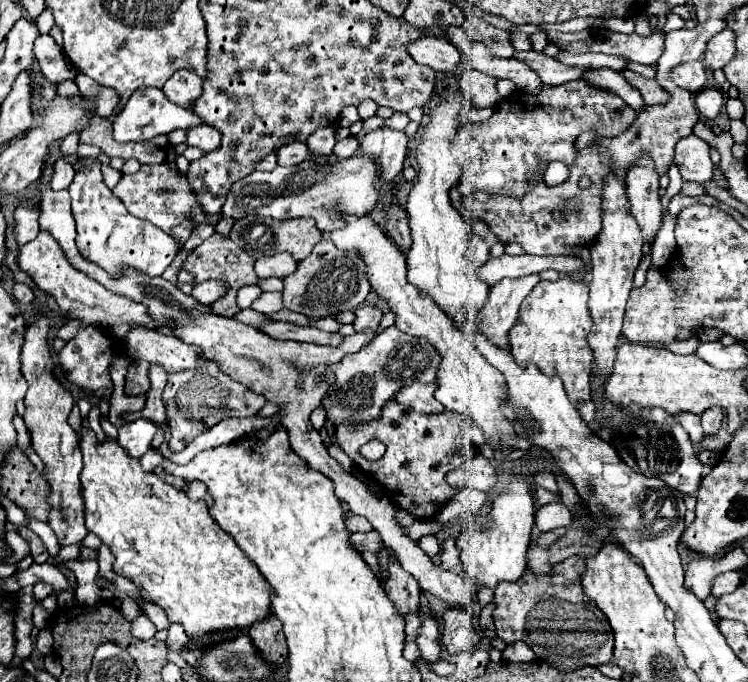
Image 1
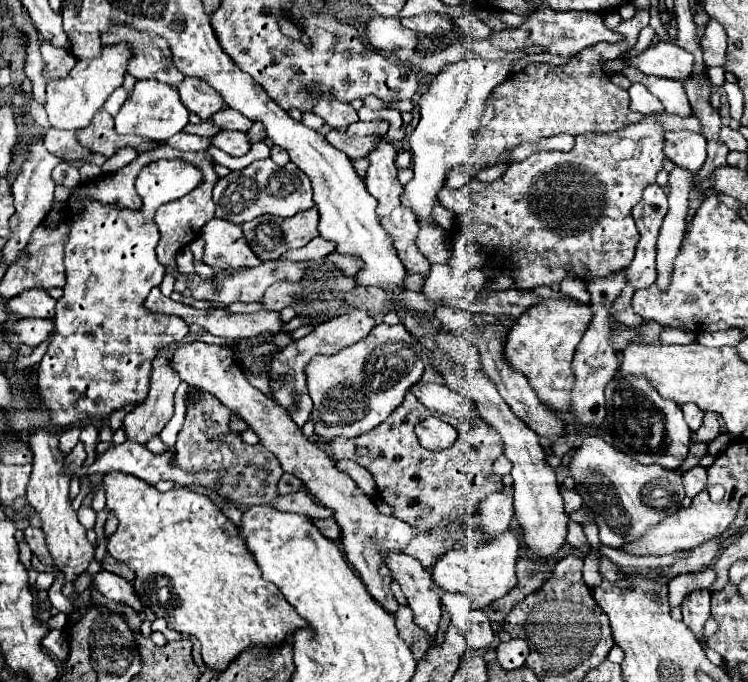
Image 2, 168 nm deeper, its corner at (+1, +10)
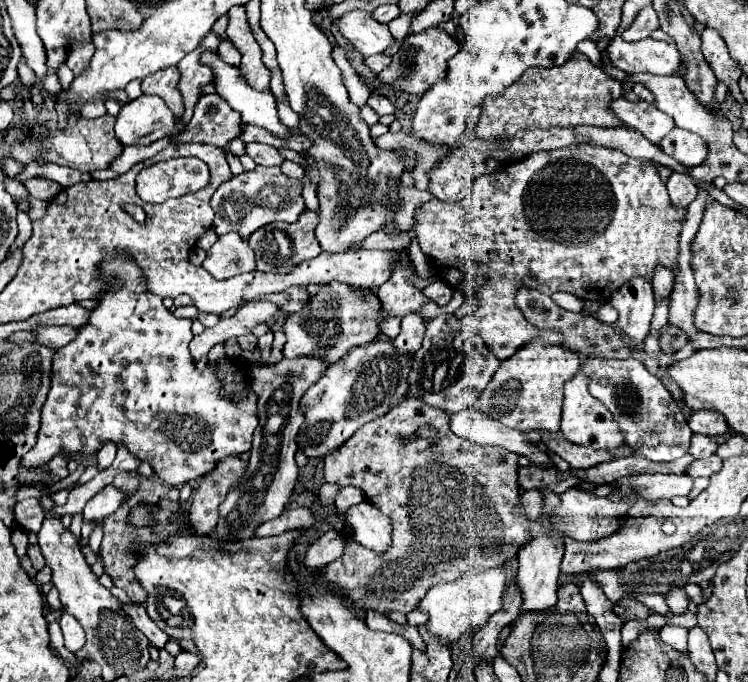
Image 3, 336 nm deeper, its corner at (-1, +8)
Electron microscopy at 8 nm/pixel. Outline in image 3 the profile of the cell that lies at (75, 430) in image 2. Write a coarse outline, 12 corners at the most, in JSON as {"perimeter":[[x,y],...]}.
{"perimeter":[[62,457],[48,463],[48,471],[58,479],[66,479],[68,467]]}

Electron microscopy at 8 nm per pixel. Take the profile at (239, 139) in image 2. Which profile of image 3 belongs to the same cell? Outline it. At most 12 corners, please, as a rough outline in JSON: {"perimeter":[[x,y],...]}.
{"perimeter":[[248,143],[246,155],[266,167],[284,163],[274,147]]}

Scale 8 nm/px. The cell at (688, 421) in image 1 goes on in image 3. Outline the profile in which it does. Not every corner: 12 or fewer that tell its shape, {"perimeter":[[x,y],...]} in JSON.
{"perimeter":[[692,411],[688,427],[694,433],[722,437],[730,431],[724,415]]}

